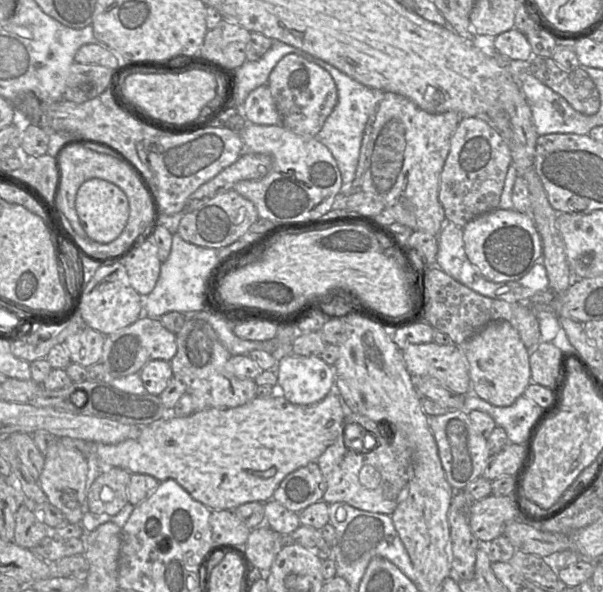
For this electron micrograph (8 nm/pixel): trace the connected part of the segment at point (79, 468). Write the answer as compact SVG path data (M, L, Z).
M56 439L44 456L43 470L37 483L45 493L47 501L65 515L70 524L78 524L82 519L82 503L86 499L88 464L86 457L72 444Z

